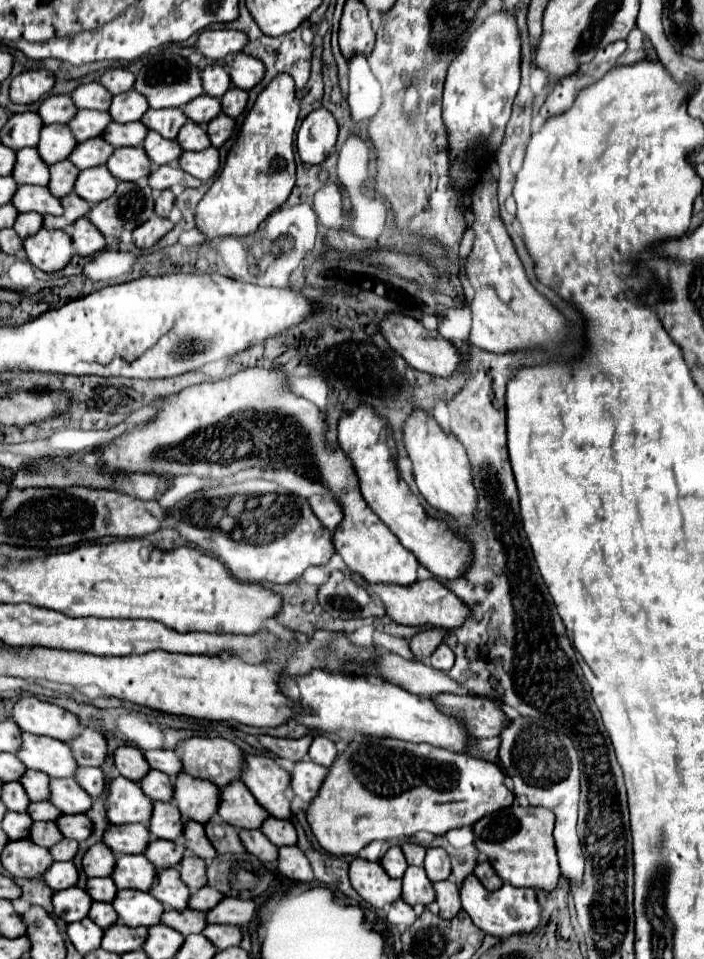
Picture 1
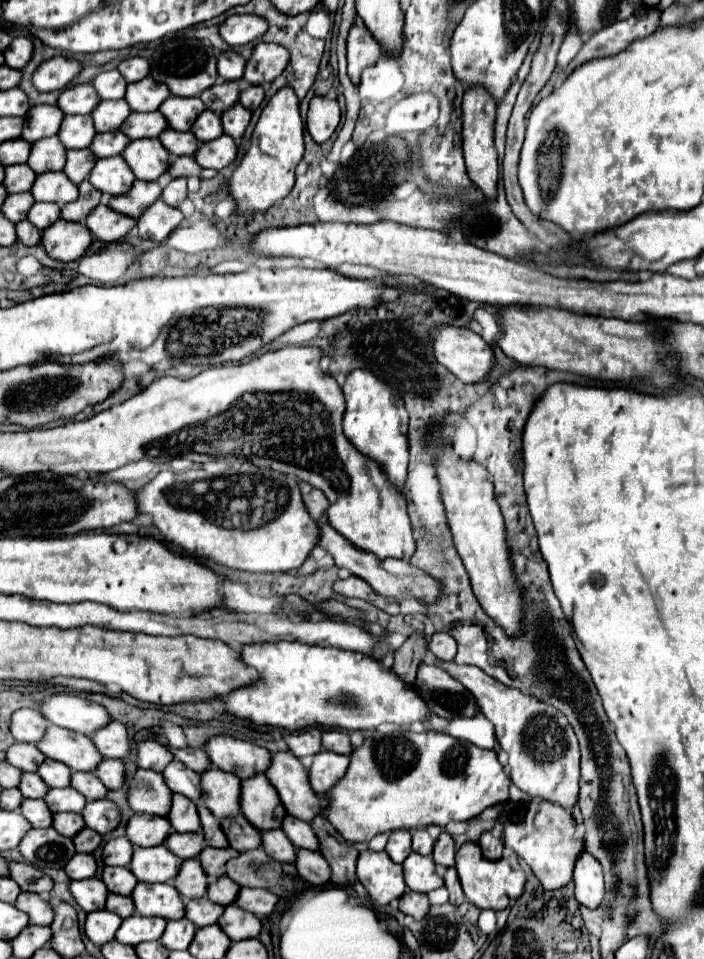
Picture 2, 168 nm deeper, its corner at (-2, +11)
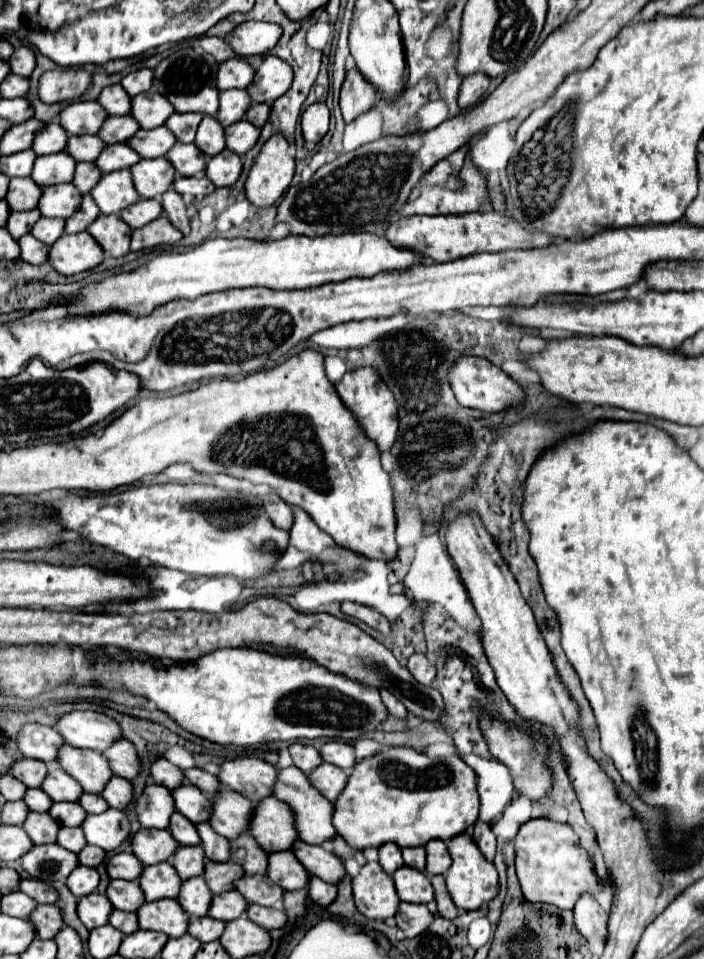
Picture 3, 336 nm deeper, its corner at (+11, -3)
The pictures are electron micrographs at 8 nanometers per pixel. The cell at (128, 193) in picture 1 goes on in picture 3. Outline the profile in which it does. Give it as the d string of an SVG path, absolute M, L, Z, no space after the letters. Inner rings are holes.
M141 200L137 204L133 204L129 210L123 212L123 220L131 226L131 228L141 228L149 222L153 222L155 218L159 218L163 214L163 206L161 200Z

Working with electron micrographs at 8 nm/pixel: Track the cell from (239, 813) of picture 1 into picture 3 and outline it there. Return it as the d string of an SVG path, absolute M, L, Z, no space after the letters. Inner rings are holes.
M271 796L255 806L249 834L261 844L267 854L291 850L297 838L297 828L293 826L293 810L285 802L277 802Z

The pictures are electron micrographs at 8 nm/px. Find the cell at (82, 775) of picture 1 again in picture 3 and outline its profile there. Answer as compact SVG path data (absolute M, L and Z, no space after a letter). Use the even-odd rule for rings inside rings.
M113 776L101 794L111 808L125 810L133 802L133 784L125 778Z

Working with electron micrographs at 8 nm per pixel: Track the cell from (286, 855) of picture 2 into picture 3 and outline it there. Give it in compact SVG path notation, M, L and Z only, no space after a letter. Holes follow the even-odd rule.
M291 850L269 854L267 876L283 890L301 890L307 888L309 882L309 872L301 866L301 862L297 862Z

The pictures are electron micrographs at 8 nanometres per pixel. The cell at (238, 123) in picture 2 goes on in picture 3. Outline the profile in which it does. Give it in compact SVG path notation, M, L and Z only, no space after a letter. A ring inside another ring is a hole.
M241 120L241 122L225 128L227 148L231 152L237 152L239 156L249 152L257 144L259 136L261 136L261 130L257 126L253 126L249 120Z

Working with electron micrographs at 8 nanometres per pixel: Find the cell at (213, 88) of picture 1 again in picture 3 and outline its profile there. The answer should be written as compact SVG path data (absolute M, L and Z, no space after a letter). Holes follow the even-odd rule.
M231 58L221 64L217 72L217 88L229 90L229 88L247 88L249 82L253 82L255 70L245 62L243 58Z

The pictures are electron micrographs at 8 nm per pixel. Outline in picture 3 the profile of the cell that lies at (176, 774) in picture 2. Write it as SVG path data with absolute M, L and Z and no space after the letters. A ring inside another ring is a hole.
M183 784L177 790L173 790L173 798L177 810L183 816L187 816L193 824L201 824L209 820L209 810L213 810L213 804L197 786Z

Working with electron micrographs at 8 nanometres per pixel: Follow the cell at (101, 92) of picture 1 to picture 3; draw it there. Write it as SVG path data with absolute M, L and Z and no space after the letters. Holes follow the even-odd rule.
M119 84L107 86L101 96L99 104L111 114L111 116L125 116L131 110L131 96L125 94L125 88Z

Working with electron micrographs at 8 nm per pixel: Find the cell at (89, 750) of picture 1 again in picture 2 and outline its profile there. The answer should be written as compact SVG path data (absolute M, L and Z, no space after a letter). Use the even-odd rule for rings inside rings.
M116 720L106 724L106 728L100 728L100 732L94 732L92 740L104 758L124 758L130 750L126 726Z

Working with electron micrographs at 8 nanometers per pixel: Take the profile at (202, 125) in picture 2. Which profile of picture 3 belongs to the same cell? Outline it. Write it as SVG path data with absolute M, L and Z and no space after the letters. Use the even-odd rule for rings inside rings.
M203 116L195 144L207 156L217 156L221 150L225 150L225 128L213 116Z

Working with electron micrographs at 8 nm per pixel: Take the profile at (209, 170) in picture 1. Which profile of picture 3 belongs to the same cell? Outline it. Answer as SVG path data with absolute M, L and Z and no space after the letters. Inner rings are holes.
M223 150L221 154L209 158L205 174L215 186L233 186L241 176L241 170L241 158L231 150Z

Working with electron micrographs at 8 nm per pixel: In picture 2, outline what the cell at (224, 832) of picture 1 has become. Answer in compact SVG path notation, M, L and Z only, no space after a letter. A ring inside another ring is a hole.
M232 816L222 820L222 832L226 834L230 848L244 852L260 846L260 832L242 816Z

